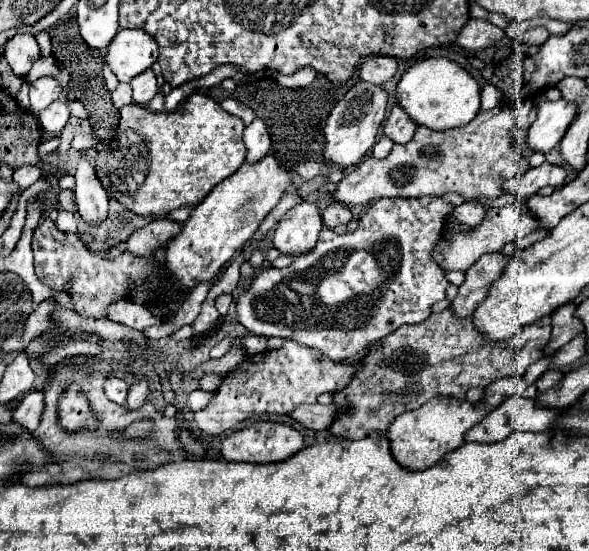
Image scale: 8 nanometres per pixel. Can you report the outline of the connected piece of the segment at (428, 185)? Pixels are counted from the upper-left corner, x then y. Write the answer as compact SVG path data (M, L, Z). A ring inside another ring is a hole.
M503 102L493 110L481 110L467 126L451 130L429 130L417 126L415 136L407 144L395 144L383 160L367 156L353 172L349 172L333 192L333 200L341 204L365 204L379 198L421 198L443 196L455 192L465 200L497 200L505 194L503 184L513 176L527 172L529 160L521 154L513 130L517 126L515 106Z

